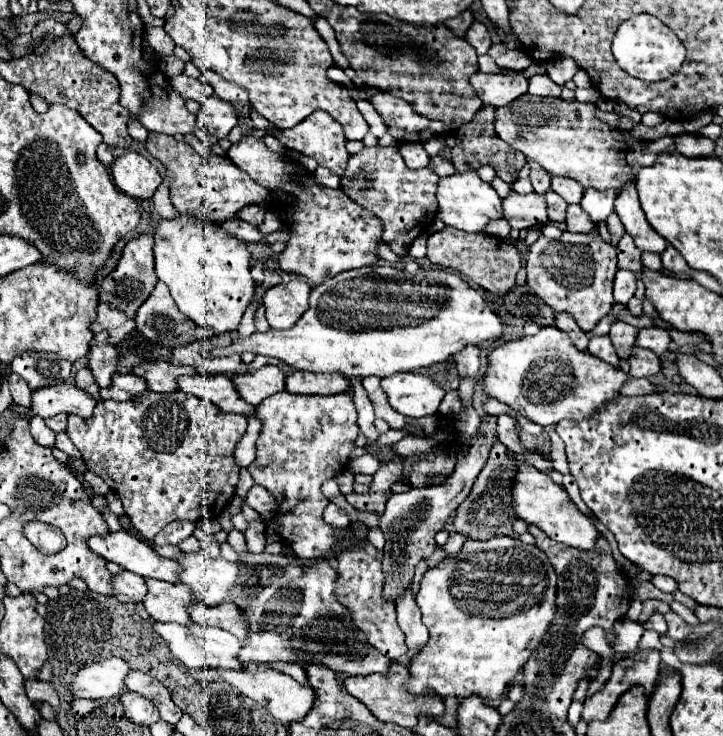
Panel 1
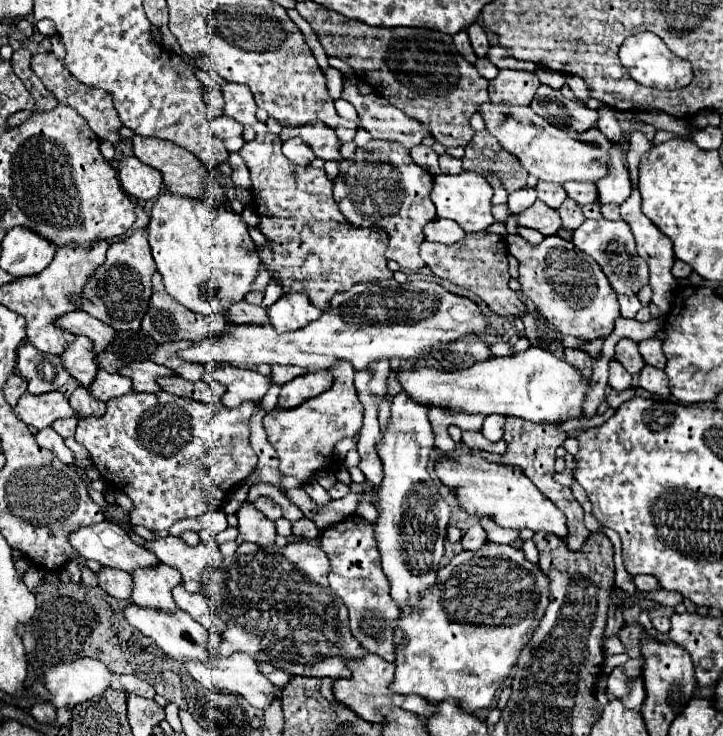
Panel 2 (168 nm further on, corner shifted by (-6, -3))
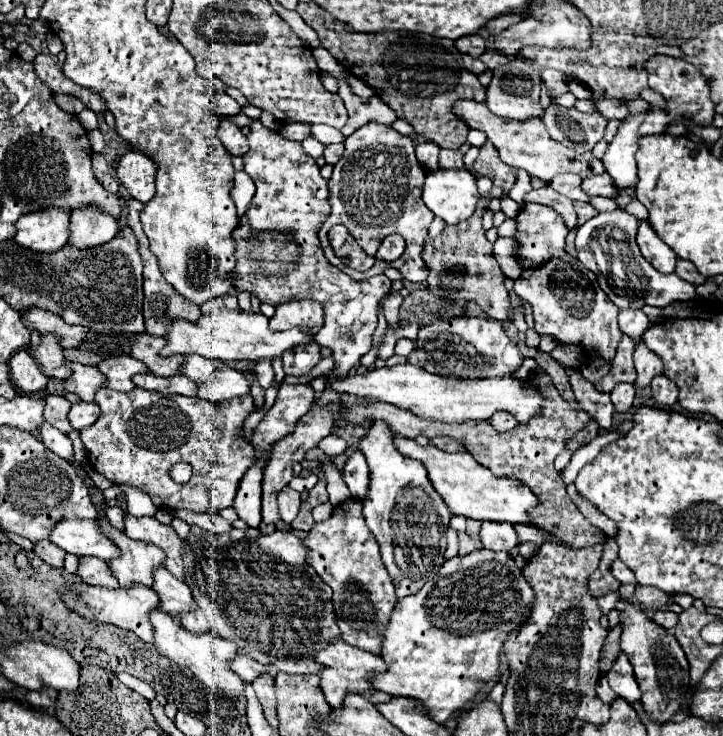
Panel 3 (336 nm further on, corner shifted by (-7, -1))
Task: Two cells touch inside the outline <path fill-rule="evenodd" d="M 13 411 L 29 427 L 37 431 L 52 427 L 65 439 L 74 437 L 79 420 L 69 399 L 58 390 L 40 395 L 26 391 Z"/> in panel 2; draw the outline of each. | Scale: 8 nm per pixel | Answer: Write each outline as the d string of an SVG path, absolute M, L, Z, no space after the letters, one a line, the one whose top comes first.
M58 390L40 395L26 391L13 411L26 425L37 431L51 427L55 420L77 417L69 399Z
M78 417L58 419L52 423L51 427L59 434L59 436L61 436L61 438L68 439L74 437L78 420Z

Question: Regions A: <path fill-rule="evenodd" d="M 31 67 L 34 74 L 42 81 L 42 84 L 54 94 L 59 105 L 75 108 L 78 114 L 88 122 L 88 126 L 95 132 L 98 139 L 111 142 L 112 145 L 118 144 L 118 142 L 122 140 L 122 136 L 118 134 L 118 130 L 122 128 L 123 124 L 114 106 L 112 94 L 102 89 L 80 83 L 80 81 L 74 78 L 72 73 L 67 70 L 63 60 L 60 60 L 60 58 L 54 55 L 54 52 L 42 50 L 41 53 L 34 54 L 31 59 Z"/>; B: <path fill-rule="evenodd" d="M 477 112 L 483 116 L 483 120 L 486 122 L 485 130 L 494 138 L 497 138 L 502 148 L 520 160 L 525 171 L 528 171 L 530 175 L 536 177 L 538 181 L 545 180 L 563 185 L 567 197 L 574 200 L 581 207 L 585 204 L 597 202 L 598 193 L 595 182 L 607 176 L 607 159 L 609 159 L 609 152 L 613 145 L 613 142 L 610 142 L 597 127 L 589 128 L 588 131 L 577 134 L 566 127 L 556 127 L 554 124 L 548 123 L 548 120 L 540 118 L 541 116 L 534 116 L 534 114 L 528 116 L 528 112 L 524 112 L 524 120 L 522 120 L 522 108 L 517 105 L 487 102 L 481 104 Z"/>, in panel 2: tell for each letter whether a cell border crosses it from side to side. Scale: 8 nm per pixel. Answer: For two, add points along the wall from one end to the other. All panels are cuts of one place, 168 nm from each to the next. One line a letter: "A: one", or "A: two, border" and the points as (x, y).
A: one
B: two, border (594, 183), (592, 181), (569, 180), (563, 185)

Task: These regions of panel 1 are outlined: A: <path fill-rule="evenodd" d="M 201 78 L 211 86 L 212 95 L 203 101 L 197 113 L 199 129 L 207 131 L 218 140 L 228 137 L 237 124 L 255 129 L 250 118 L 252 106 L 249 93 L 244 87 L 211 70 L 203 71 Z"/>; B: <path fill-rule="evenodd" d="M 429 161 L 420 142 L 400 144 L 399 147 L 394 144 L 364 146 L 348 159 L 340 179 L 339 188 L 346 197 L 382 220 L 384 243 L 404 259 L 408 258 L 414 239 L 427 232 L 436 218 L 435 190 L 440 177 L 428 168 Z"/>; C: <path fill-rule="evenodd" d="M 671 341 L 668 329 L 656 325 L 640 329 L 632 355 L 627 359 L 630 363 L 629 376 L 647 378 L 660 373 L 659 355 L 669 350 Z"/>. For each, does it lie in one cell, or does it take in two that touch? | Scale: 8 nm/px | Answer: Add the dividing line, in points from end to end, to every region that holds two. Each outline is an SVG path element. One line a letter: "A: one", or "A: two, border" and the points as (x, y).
A: two, border (212, 95), (215, 95), (230, 106), (237, 118), (237, 123)
B: two, border (399, 147), (398, 150), (403, 161), (409, 168), (427, 167)
C: two, border (635, 346), (647, 348), (658, 356)

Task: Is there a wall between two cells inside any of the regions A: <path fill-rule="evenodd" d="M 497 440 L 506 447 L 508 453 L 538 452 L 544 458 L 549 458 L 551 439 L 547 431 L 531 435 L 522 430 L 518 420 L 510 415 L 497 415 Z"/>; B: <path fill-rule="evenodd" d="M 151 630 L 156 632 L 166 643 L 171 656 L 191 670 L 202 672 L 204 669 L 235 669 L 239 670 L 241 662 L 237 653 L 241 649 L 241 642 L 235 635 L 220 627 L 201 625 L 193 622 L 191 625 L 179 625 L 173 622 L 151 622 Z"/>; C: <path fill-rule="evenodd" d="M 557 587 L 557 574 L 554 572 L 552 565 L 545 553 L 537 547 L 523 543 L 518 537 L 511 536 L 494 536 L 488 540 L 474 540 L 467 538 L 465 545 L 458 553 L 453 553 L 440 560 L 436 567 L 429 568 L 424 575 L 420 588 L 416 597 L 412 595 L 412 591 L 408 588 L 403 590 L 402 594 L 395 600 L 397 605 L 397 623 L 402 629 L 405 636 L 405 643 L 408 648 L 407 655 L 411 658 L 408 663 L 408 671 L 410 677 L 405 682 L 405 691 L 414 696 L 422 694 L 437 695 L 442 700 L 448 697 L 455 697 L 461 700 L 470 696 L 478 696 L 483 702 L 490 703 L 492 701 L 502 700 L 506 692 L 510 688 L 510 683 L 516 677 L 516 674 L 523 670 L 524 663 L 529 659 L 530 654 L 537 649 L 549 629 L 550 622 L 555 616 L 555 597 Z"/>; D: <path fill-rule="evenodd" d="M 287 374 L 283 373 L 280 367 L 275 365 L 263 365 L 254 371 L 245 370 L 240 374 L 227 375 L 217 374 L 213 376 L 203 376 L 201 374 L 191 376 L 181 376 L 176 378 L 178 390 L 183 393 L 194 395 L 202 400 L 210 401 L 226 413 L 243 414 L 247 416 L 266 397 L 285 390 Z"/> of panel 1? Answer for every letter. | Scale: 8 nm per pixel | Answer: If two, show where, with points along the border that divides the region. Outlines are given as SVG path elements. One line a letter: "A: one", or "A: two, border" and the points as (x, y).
A: two, border (513, 419), (519, 443), (526, 452)
B: one
C: two, border (415, 597), (421, 621), (427, 628), (428, 638), (412, 658)
D: two, border (231, 375), (230, 380), (234, 390), (242, 399), (255, 407)

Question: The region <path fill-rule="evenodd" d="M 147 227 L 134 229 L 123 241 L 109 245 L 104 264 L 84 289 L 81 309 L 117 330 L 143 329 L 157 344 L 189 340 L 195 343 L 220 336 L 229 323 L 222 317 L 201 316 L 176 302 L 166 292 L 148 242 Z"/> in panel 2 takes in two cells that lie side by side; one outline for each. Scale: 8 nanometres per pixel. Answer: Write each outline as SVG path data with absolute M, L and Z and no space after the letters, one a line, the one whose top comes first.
M147 227L134 229L123 241L109 245L104 264L84 289L81 309L117 330L138 331L149 308L152 276L157 271L148 242Z
M155 271L152 276L152 295L149 301L149 308L141 322L141 329L148 333L157 344L178 342L179 340L198 343L201 340L213 338L213 336L220 336L221 331L227 329L228 325L227 320L222 317L201 316L201 314L195 314L182 306L182 304L179 304L179 302L176 302L166 292L162 275Z

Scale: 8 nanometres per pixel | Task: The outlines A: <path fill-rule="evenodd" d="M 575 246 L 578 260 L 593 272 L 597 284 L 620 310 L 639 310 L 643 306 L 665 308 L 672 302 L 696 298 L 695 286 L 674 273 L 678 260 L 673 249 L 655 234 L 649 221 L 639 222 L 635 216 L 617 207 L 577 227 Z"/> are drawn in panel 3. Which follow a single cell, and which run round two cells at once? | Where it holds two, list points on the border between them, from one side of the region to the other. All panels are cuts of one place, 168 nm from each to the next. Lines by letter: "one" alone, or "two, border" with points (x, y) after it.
A: two, border (640, 223), (635, 236), (640, 253), (658, 271), (665, 274), (673, 273)

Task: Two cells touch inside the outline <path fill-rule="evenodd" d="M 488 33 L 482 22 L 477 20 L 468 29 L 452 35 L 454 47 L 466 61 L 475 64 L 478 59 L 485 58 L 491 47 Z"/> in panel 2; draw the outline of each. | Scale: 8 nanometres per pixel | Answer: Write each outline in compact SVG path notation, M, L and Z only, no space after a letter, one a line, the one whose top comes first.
M480 20L473 22L468 29L469 43L471 43L473 52L476 53L477 59L483 59L486 56L489 48L488 31L485 29L484 25Z
M463 29L457 34L453 34L452 39L456 51L458 51L459 54L462 54L462 57L464 57L466 61L475 64L478 59L476 53L473 52L471 43L469 43L468 32L466 32L466 29Z

